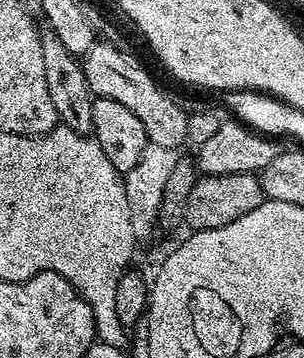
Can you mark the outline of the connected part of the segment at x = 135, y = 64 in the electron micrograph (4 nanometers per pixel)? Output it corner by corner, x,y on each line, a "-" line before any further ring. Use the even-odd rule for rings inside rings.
97,42
87,55
82,57
83,70
88,84
95,96
113,98
113,102
122,102
126,108
133,110
145,126
145,134
150,143
157,146
178,149
179,143
187,140
188,109
183,108
147,73
147,68
131,52
122,52
115,44

